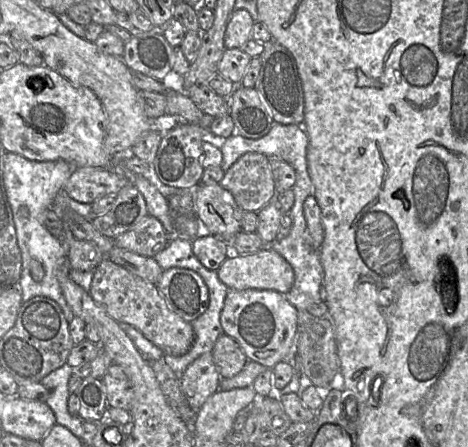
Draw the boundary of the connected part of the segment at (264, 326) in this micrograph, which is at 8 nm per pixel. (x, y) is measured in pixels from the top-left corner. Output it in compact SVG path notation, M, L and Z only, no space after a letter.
M229 289L220 317L223 333L238 342L248 360L272 369L281 361L290 361L295 355L296 332L299 326L299 312L286 299L285 294L273 290Z

